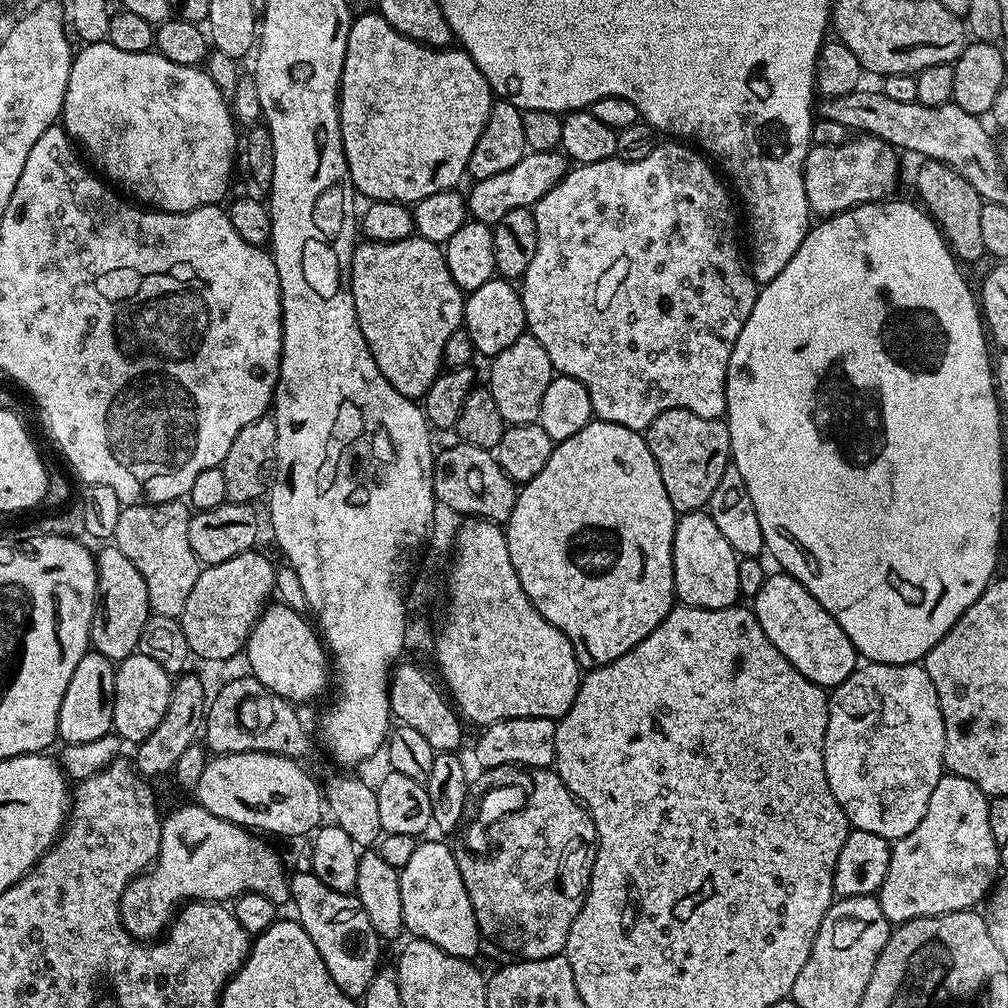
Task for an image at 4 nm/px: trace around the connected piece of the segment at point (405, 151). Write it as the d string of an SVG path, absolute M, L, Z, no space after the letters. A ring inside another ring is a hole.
M371 10L365 16L357 15L350 26L350 34L346 42L346 54L344 55L344 65L342 66L342 78L340 79L340 90L338 93L338 107L340 109L340 137L342 138L342 146L344 147L344 157L346 158L346 166L348 167L348 176L352 179L353 189L361 197L368 196L369 201L373 200L396 200L399 204L413 205L422 198L430 198L430 194L438 194L442 190L453 190L460 179L465 179L468 171L468 163L470 162L470 154L474 154L474 146L478 142L478 138L482 134L482 130L486 126L486 118L490 118L490 110L494 103L494 93L492 87L486 82L486 78L482 74L482 70L478 70L476 63L470 58L470 54L459 46L449 46L447 48L428 48L424 44L414 42L410 38L406 38L402 34L398 34L398 30L394 30L394 26L390 26L390 22L386 22L386 18L380 15L379 11Z

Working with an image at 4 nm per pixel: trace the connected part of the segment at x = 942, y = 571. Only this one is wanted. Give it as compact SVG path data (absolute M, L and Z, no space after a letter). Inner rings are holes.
M889 198L889 199L887 199L887 200L885 200L885 201L883 201L883 202L877 202L877 203L874 203L874 204L858 204L858 205L856 205L856 207L854 207L854 208L847 208L847 209L846 209L846 210L845 210L845 211L844 211L844 212L839 212L839 214L837 214L837 216L830 216L830 217L827 217L827 218L824 218L824 219L821 219L821 220L820 220L820 221L819 221L819 223L820 223L820 225L818 225L818 226L817 226L817 228L816 228L816 225L815 225L815 226L812 226L812 227L809 227L809 229L808 229L808 232L807 232L807 234L806 234L806 235L804 235L804 241L803 241L803 242L802 242L802 246L798 246L798 250L797 250L797 251L796 251L796 253L795 253L795 254L794 254L794 258L790 258L790 262L786 262L786 270L782 270L782 274L778 274L778 278L774 278L774 279L773 279L773 280L771 280L771 282L770 282L770 283L769 283L769 284L765 284L765 285L763 285L763 287L761 287L761 288L760 288L760 289L759 289L759 292L758 292L758 295L757 295L757 298L756 298L756 301L755 301L755 302L754 302L754 310L750 310L750 318L746 318L746 326L742 326L742 334L738 334L738 342L734 342L734 350L733 350L733 351L732 351L732 353L731 353L731 354L730 354L730 366L729 366L729 367L728 367L728 377L727 377L727 378L726 378L726 402L727 402L727 403L728 403L728 410L727 410L727 413L726 413L726 423L727 423L727 425L728 425L728 433L729 433L729 434L730 434L730 446L731 446L731 447L732 447L732 459L731 459L731 463L732 463L732 464L733 464L733 465L734 465L734 466L735 466L735 467L736 467L736 469L737 469L737 470L738 470L738 474L742 474L742 482L746 482L746 490L750 490L750 502L754 502L754 514L758 514L758 526L762 526L762 538L763 538L763 539L764 539L764 546L765 546L765 549L766 549L766 552L767 552L767 555L769 555L769 554L770 554L770 555L772 555L772 556L773 556L773 558L774 558L774 559L776 559L776 560L777 560L777 562L778 562L778 563L780 563L780 564L777 564L777 565L779 565L779 567L780 567L780 568L781 568L781 569L783 569L783 571L785 571L785 572L787 572L787 573L788 573L788 575L790 575L790 576L792 576L792 577L793 577L793 578L795 578L795 580L797 580L797 581L798 581L798 582L802 582L802 586L806 586L806 590L810 590L810 594L814 594L814 598L818 598L818 602L822 602L822 606L823 606L823 607L824 607L824 609L825 609L825 610L826 610L826 611L827 611L827 612L828 612L828 613L829 613L829 614L830 614L830 618L834 618L834 622L838 622L838 626L842 626L842 630L846 630L846 638L850 638L850 642L851 642L851 643L852 643L852 644L853 644L853 645L854 645L854 647L856 647L856 650L857 650L857 653L859 653L859 655L860 655L860 656L861 656L861 657L863 657L863 659L864 659L864 660L865 660L865 661L868 661L868 662L871 662L871 663L873 663L873 664L915 664L915 663L917 663L917 662L920 662L920 661L923 661L923 659L924 659L924 656L925 656L925 654L927 654L927 652L928 652L928 651L929 651L929 650L931 650L931 648L932 648L932 647L933 647L933 646L934 646L934 645L935 645L935 644L936 644L936 643L938 643L938 641L940 641L940 639L941 639L941 638L942 638L942 637L943 637L943 636L944 636L944 635L945 635L945 634L947 634L947 632L949 632L949 630L951 630L951 628L952 628L952 627L953 627L953 626L955 626L955 624L956 624L956 623L957 623L957 622L958 622L958 618L962 618L962 614L963 614L963 613L964 613L964 611L966 611L966 610L967 610L967 608L969 608L969 606L970 606L970 605L971 605L971 604L973 604L973 602L974 602L974 601L975 601L975 600L976 600L976 599L977 599L977 598L978 598L978 597L980 597L980 596L981 596L981 595L982 595L982 594L983 594L983 592L985 592L985 591L986 591L986 590L987 590L987 589L988 589L988 585L989 585L989 584L991 584L991 583L992 583L992 581L993 581L993 579L994 579L994 577L995 577L995 576L996 576L996 575L997 575L997 572L996 572L996 551L998 551L998 550L999 550L999 548L1000 548L1000 519L1002 519L1002 518L1003 518L1003 516L1004 516L1004 452L1003 452L1003 450L1002 450L1002 449L1000 449L1000 415L1002 415L1002 409L1001 409L1001 407L1000 407L1000 405L999 405L999 404L997 404L997 403L996 403L996 387L995 387L995 386L993 386L993 385L992 385L992 360L991 360L991 359L990 359L990 355L989 355L989 356L988 356L988 348L989 348L989 349L990 349L990 344L989 344L989 341L988 341L988 340L987 340L987 339L986 339L986 325L985 325L985 323L984 323L984 321L983 321L983 319L982 319L982 308L981 308L981 305L980 305L980 304L979 304L979 303L978 303L978 300L977 300L977 297L976 297L976 296L975 296L975 295L974 295L974 292L971 292L971 290L970 290L970 289L968 289L968 284L967 284L967 282L966 282L966 281L964 281L964 276L963 276L963 274L962 274L962 273L960 273L960 268L961 268L961 265L960 265L960 264L959 264L959 263L958 263L958 261L957 261L957 259L956 259L956 257L955 257L955 256L953 256L953 255L952 255L952 249L951 249L951 248L949 248L949 247L948 247L948 245L947 245L947 243L946 243L946 241L945 241L945 239L944 239L944 237L943 237L943 235L942 235L942 233L941 233L941 231L940 231L940 229L939 229L939 228L937 228L937 227L936 227L936 221L935 221L935 220L933 220L933 219L932 219L932 217L931 217L931 216L929 216L929 215L928 215L928 213L927 213L927 211L925 211L925 209L924 209L924 208L923 208L923 207L920 207L920 206L917 206L917 205L916 205L916 204L915 204L915 203L913 203L913 204L914 204L914 205L912 205L912 204L907 204L907 202L906 202L906 201L904 201L904 200L896 200L896 199L897 199L897 198Z

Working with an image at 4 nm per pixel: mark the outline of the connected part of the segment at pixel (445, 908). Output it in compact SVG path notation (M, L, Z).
M427 840L417 843L414 854L410 854L410 862L399 869L405 929L409 933L412 931L415 939L430 942L452 956L475 957L475 952L482 945L482 937L470 906L470 894L466 894L466 886L458 870L456 855L447 843Z

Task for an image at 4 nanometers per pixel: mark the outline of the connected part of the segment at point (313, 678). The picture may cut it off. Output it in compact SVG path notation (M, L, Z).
M279 602L269 603L252 628L246 645L247 671L262 682L262 686L297 705L318 699L324 687L330 684L329 653L317 629L304 619L301 613L290 610L290 606Z

